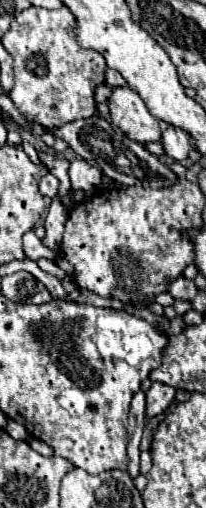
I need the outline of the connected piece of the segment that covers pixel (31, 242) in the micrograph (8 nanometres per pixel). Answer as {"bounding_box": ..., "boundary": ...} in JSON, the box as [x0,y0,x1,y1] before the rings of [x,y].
{"bounding_box":[23,231,55,261],"boundary":[[[29,231],[25,237],[23,237],[23,253],[25,253],[25,259],[31,259],[31,261],[37,261],[41,257],[51,257],[55,255],[55,251],[47,249],[35,235],[35,231]]]}

